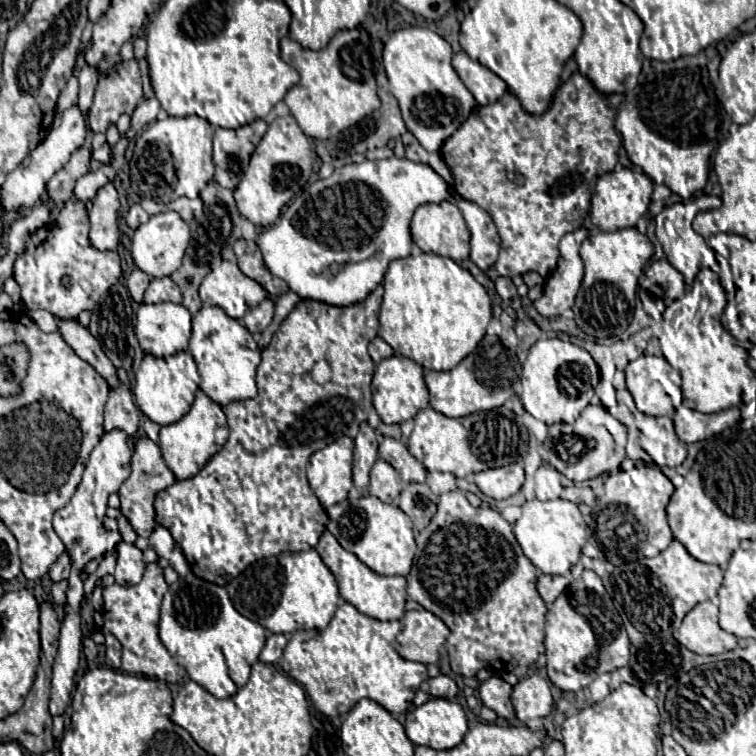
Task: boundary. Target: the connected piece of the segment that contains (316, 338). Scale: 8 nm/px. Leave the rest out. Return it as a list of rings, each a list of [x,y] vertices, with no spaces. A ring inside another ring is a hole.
[[[379,285],[365,301],[349,307],[303,299],[263,349],[263,359],[257,367],[259,395],[223,407],[229,423],[227,443],[195,477],[175,481],[171,487],[157,493],[155,521],[169,529],[197,577],[225,587],[257,559],[283,551],[307,551],[317,545],[329,517],[307,483],[305,465],[315,451],[329,445],[339,435],[355,437],[359,423],[365,421],[373,409],[371,383],[375,363],[367,353],[367,345],[379,331],[381,297],[383,287]],[[321,359],[329,361],[333,369],[333,379],[327,385],[317,385],[309,377],[311,367]]]

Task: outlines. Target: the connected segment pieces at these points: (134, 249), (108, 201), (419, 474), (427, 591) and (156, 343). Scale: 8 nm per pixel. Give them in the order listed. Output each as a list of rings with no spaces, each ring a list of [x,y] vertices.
[[[161,211],[157,215],[151,215],[147,223],[143,223],[135,229],[135,235],[131,239],[131,255],[133,255],[135,265],[141,271],[145,271],[147,275],[167,277],[181,265],[189,239],[191,239],[189,225],[181,219],[181,215],[175,211]]]
[[[113,183],[101,187],[89,207],[89,243],[99,251],[113,251],[119,243],[117,227],[119,195]]]
[[[385,437],[379,443],[379,457],[385,459],[389,465],[393,465],[393,469],[399,471],[399,475],[403,477],[405,483],[423,483],[425,481],[425,467],[409,453],[409,449],[393,439],[393,437]]]
[[[449,491],[449,493],[443,493],[439,497],[439,505],[437,505],[437,515],[431,519],[429,527],[423,529],[417,537],[417,559],[413,561],[413,567],[407,575],[407,595],[419,603],[421,607],[425,607],[427,611],[431,611],[433,615],[437,615],[449,629],[451,629],[451,635],[447,639],[447,651],[449,651],[449,663],[451,663],[451,669],[457,673],[457,675],[463,675],[463,677],[473,677],[479,669],[491,669],[495,673],[507,673],[507,671],[513,671],[517,665],[531,665],[537,661],[537,657],[541,653],[545,653],[545,645],[543,645],[543,639],[545,639],[545,613],[547,613],[547,607],[545,607],[545,601],[541,599],[539,591],[537,591],[537,567],[533,567],[533,563],[523,555],[515,535],[513,535],[513,527],[495,511],[491,509],[489,505],[481,505],[481,507],[473,507],[467,497],[461,493],[461,491]]]
[[[177,303],[141,305],[137,311],[135,335],[145,353],[169,357],[187,349],[191,337],[191,315]]]

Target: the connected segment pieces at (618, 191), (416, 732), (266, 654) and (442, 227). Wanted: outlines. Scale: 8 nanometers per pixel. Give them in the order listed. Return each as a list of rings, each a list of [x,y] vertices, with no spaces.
[[[619,167],[611,173],[605,173],[595,183],[595,193],[591,199],[591,221],[603,231],[619,231],[635,227],[639,217],[647,213],[653,193],[653,181],[645,173],[633,173],[627,167]]]
[[[429,697],[427,703],[407,711],[405,733],[415,745],[453,749],[467,733],[467,717],[459,703]]]
[[[269,633],[267,635],[267,643],[259,655],[259,661],[263,663],[277,663],[277,659],[283,655],[283,649],[287,645],[287,637],[285,635],[275,635]]]
[[[451,201],[427,203],[427,205],[417,207],[417,211],[413,215],[413,221],[411,221],[411,235],[413,235],[413,241],[417,243],[417,247],[421,251],[427,251],[427,253],[431,251],[431,253],[437,253],[441,257],[449,257],[455,263],[461,263],[463,259],[469,257],[471,233],[465,225],[465,219],[463,219],[461,211]]]

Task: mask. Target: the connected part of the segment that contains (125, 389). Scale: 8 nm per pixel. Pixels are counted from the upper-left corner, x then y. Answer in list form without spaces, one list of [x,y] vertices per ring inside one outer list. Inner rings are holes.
[[[117,369],[117,381],[117,387],[109,389],[105,405],[105,431],[123,429],[129,439],[133,439],[139,427],[139,409],[133,403],[129,373],[125,369]]]

